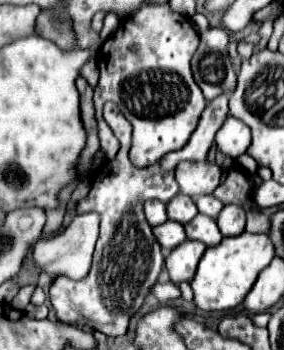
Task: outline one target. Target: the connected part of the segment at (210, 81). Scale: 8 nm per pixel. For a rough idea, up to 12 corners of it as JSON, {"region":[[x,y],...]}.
{"region":[[210,28],[192,58],[208,100],[236,86],[228,32]]}

